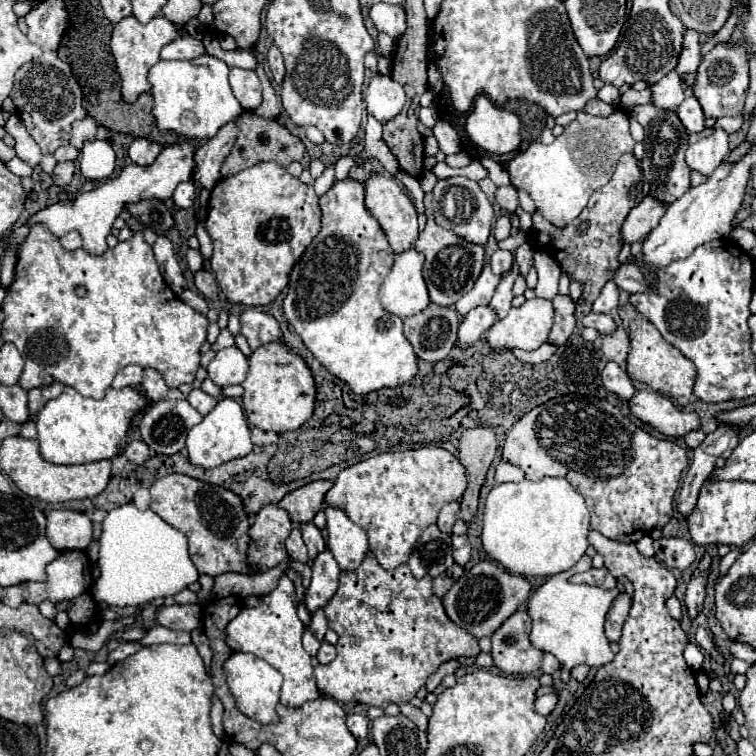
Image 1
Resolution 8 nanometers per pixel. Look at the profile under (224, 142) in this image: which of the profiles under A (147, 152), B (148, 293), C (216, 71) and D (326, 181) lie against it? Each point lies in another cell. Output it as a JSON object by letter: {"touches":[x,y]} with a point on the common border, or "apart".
{"A":"apart","B":"apart","C":{"touches":[220,128]},"D":"apart"}

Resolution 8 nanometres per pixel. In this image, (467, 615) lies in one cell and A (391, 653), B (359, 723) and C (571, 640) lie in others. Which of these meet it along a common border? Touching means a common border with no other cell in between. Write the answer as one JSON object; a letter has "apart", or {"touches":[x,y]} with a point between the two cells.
{"A":{"touches":[455,623]},"B":"apart","C":{"touches":[528,598]}}

